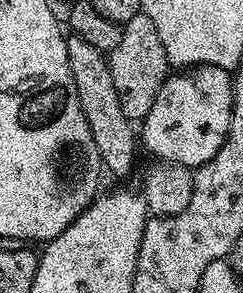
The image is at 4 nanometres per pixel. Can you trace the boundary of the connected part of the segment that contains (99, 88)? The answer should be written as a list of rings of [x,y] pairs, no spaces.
[[[73,34],[66,36],[66,49],[72,66],[72,78],[76,82],[76,94],[92,130],[92,142],[100,154],[105,171],[114,176],[126,176],[134,168],[140,152],[140,140],[136,135],[135,125],[120,110],[120,97],[116,94],[116,85],[112,83],[112,70],[107,53],[96,50],[96,46],[84,42],[84,38]]]

